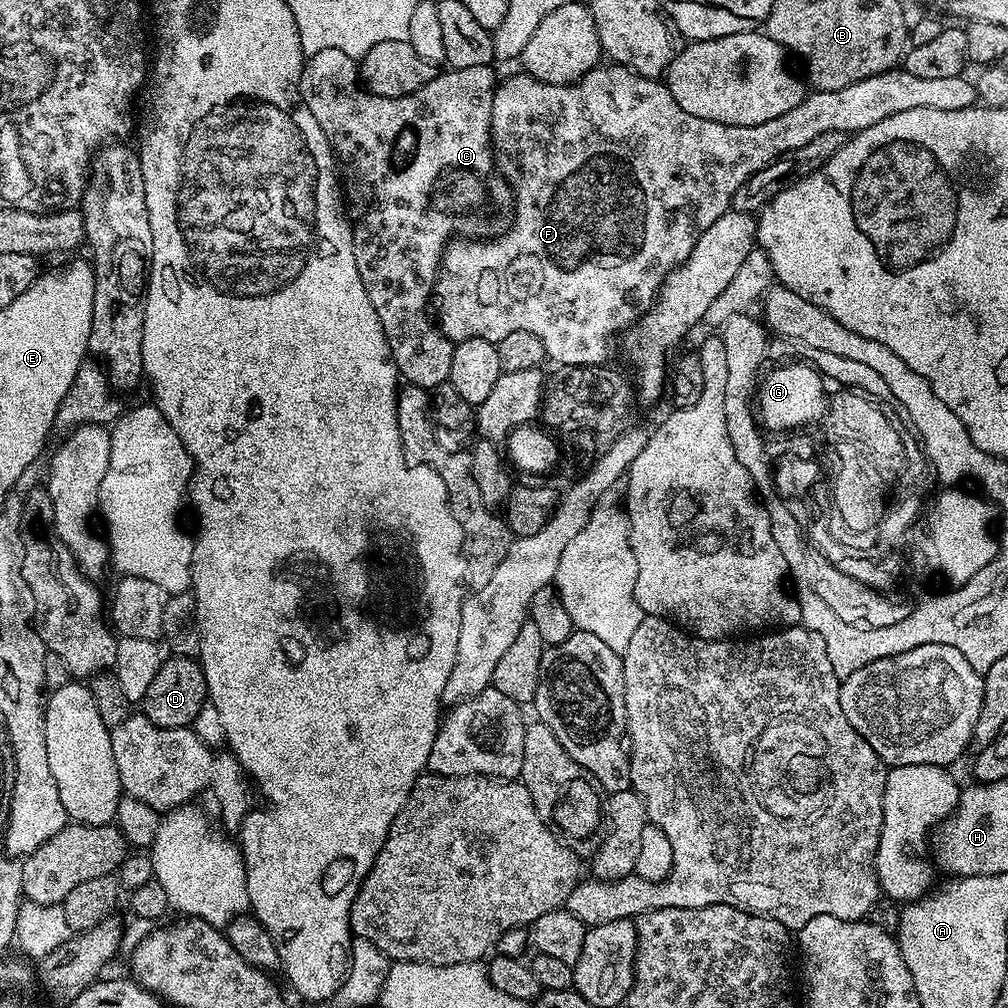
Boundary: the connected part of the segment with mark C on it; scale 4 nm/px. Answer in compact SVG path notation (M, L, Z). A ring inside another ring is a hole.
M318 50L318 54L305 59L300 75L300 99L310 110L310 114L314 114L314 122L322 126L322 134L326 134L328 145L332 147L342 169L342 196L346 201L346 215L352 225L352 245L354 262L358 262L358 278L362 278L362 286L366 286L366 294L370 294L370 302L378 314L378 322L382 322L382 334L386 334L386 342L390 346L392 361L396 363L396 371L407 383L429 390L438 387L439 384L448 383L450 362L454 359L456 349L456 344L440 333L433 317L424 316L423 312L423 308L427 309L432 299L432 287L436 281L436 274L440 271L440 258L453 238L485 241L500 236L511 224L514 215L512 189L496 171L496 161L492 155L492 99L498 83L498 75L496 76L494 69L492 64L487 64L444 70L430 82L426 82L426 86L398 98L382 98L369 92L360 83L357 61L342 54L342 50Z

